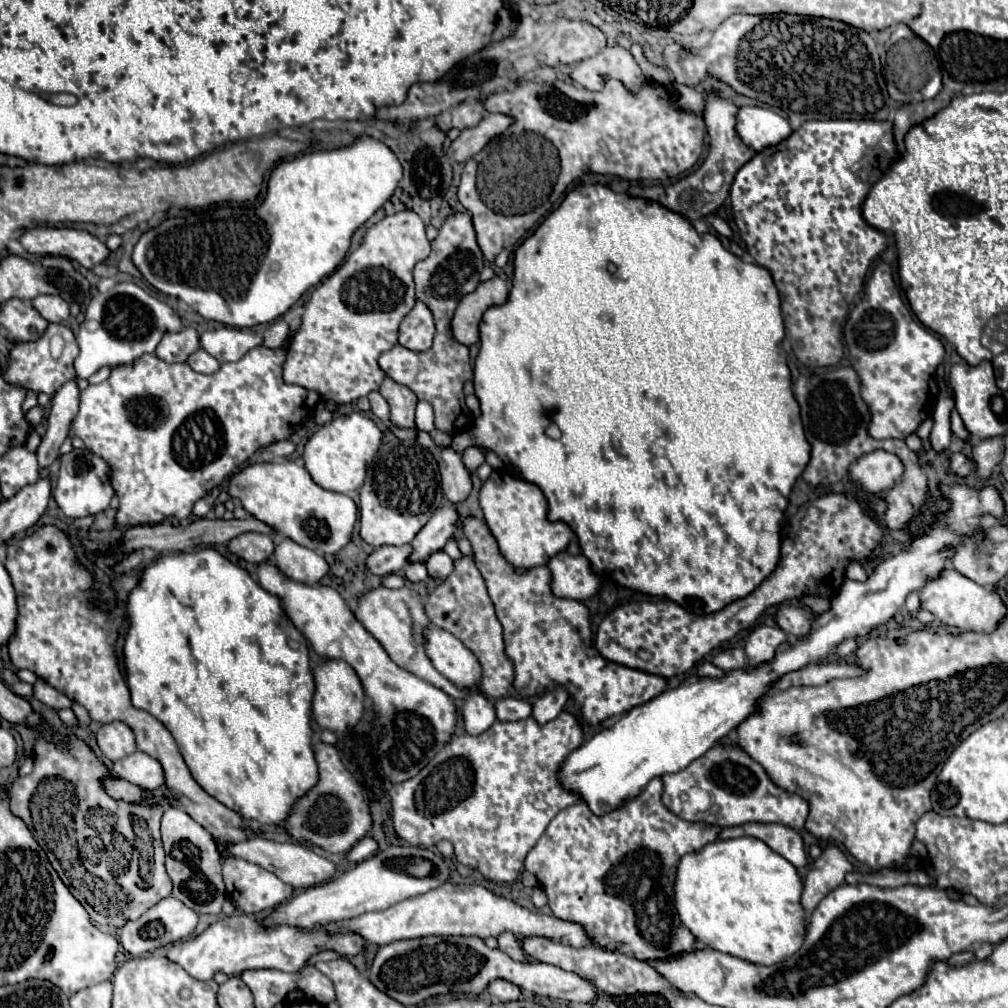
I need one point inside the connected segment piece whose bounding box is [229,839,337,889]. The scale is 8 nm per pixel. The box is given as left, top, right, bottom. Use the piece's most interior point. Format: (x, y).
(294, 864)

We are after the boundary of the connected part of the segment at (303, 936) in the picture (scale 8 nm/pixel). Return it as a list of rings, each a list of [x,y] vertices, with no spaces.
[[[235,913],[229,917],[223,917],[215,923],[211,923],[203,933],[185,939],[183,943],[171,943],[167,947],[165,957],[177,965],[181,965],[191,977],[199,979],[199,981],[207,981],[213,979],[213,975],[225,973],[225,975],[241,975],[247,969],[279,969],[285,973],[295,973],[297,969],[303,967],[303,963],[309,959],[309,955],[315,955],[319,951],[325,949],[335,949],[341,955],[345,955],[347,959],[351,959],[353,955],[361,953],[365,947],[365,941],[359,941],[359,937],[331,937],[331,941],[323,941],[323,937],[315,937],[315,933],[295,933],[293,927],[289,925],[273,925],[273,927],[265,927],[263,923],[259,923],[255,917],[251,915],[243,915],[243,913]]]

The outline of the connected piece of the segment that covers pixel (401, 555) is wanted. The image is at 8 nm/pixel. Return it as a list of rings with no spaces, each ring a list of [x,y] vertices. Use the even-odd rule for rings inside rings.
[[[401,545],[401,547],[379,547],[367,557],[367,569],[375,575],[391,575],[399,573],[407,563],[413,553],[411,545]]]

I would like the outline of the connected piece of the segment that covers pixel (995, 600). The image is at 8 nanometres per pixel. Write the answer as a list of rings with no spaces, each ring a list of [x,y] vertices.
[[[951,565],[941,573],[939,579],[929,581],[921,591],[921,609],[927,609],[933,613],[941,623],[959,627],[961,631],[993,631],[995,625],[1003,619],[1003,613],[1007,613],[1005,603],[995,591],[987,591],[975,581],[963,577],[959,571],[955,571]]]

